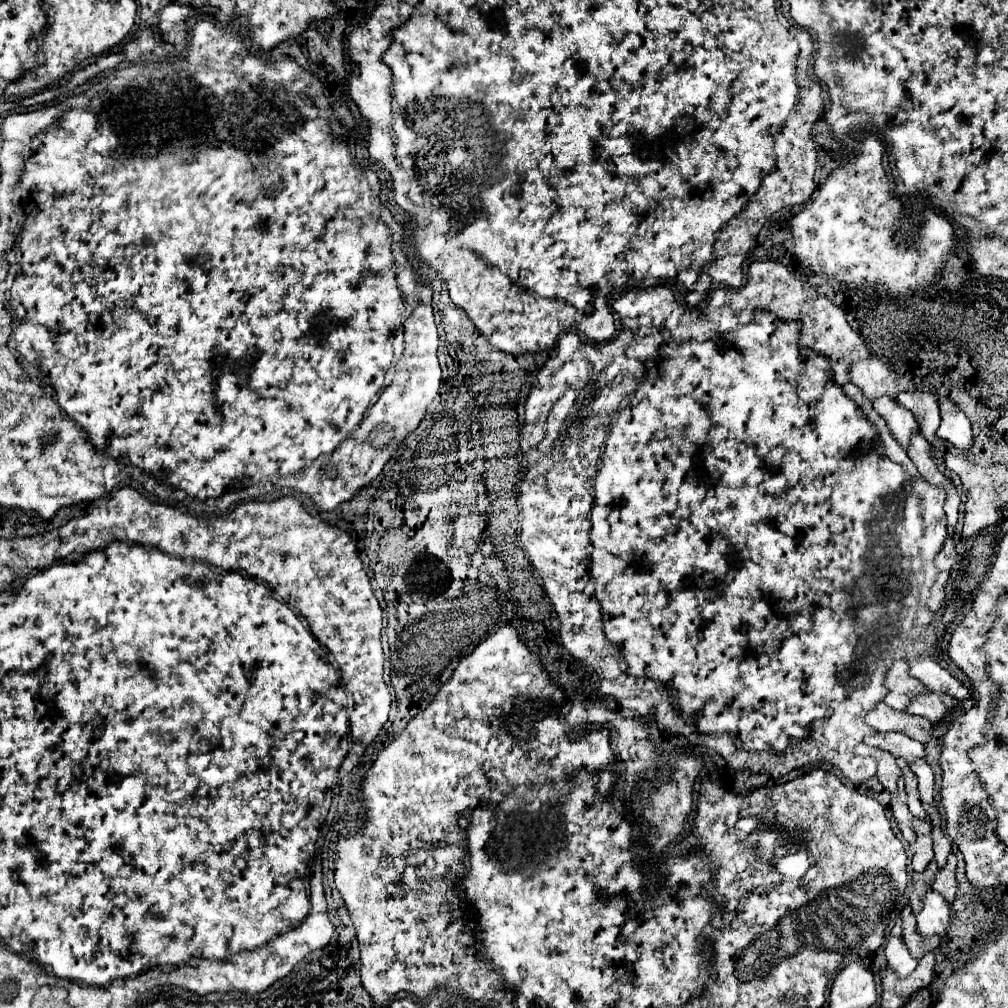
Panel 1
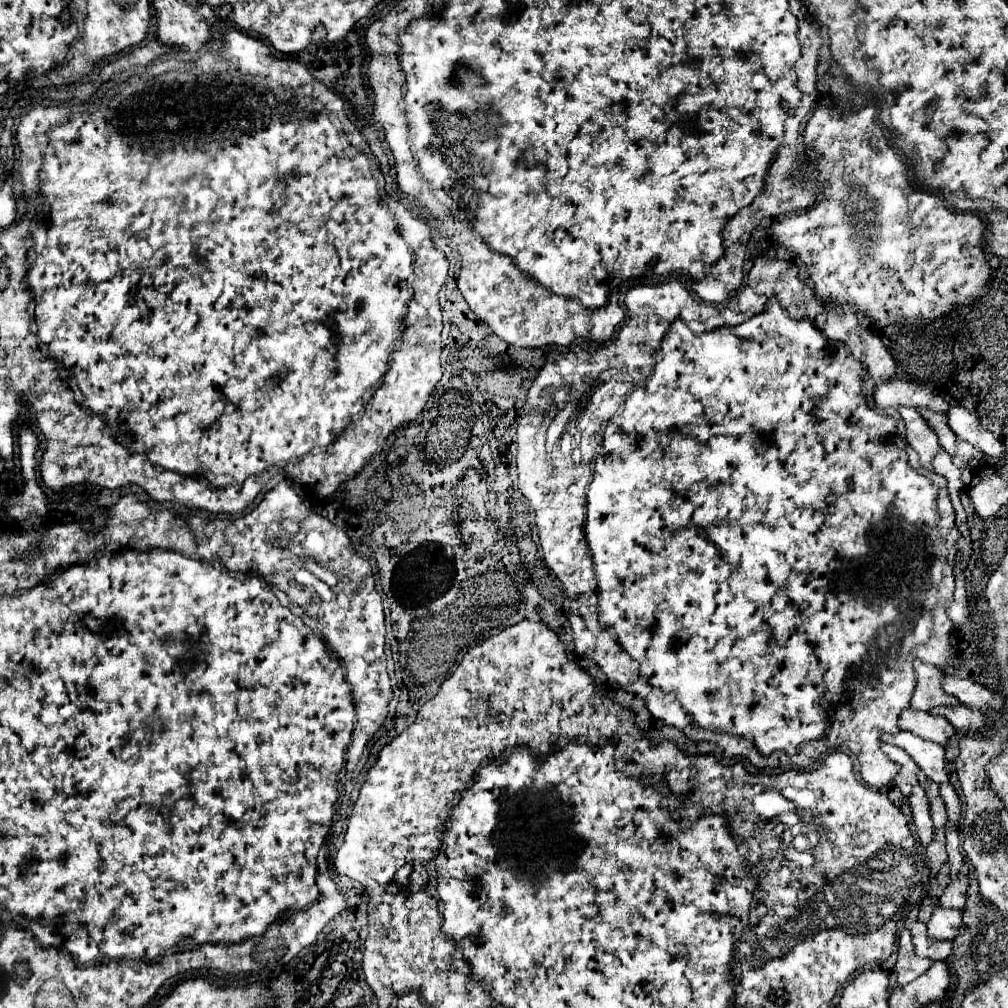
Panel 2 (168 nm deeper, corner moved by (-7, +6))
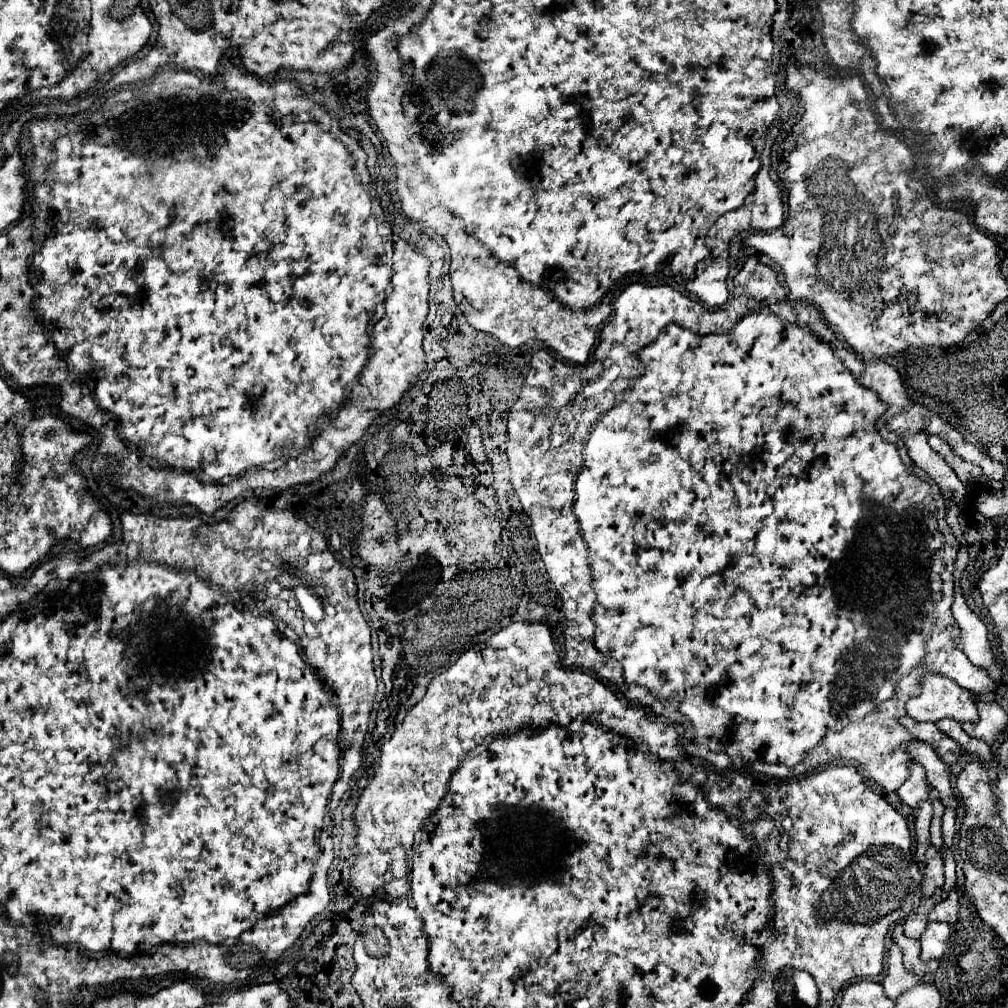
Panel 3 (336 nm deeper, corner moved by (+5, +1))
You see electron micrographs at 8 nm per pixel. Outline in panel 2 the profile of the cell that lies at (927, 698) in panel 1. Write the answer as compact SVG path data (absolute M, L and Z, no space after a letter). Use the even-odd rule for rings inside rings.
M965 704L939 706L939 708L933 708L929 712L935 714L935 716L947 718L957 730L963 730L963 732L981 732L987 726L985 716L977 708L969 708Z

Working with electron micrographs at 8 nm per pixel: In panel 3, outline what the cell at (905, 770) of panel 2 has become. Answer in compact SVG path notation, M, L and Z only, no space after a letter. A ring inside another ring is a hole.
M909 763L909 779L897 789L897 795L909 807L917 807L919 801L927 799L927 791L929 785L923 775L923 767L919 767L919 763Z

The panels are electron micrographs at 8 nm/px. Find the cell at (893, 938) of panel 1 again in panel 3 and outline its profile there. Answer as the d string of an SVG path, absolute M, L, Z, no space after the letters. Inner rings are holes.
M893 943L891 949L889 949L889 957L887 957L887 975L883 979L883 989L885 989L885 995L889 999L895 999L897 995L901 995L903 991L919 985L919 983L933 983L933 973L925 973L925 975L915 975L911 971L907 971L903 967L903 961L901 961L901 951L899 947Z

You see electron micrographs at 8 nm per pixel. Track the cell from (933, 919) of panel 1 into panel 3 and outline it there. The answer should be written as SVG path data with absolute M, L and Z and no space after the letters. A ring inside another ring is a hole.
M941 921L929 923L925 933L919 939L919 943L921 943L921 959L931 961L931 959L943 957L943 953L947 949L949 935L951 935L951 925L941 923Z

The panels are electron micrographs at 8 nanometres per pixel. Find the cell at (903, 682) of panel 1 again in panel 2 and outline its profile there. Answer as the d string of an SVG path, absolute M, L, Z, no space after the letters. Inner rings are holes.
M921 660L913 662L917 672L917 688L911 698L911 708L915 710L931 710L935 706L957 706L959 700L947 694L939 682L943 678L943 670L933 664L925 664Z

